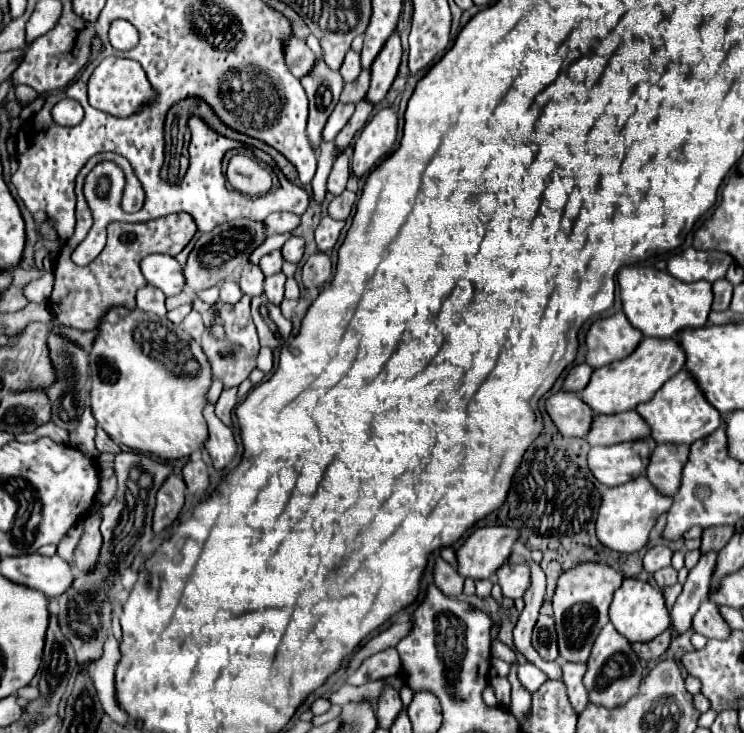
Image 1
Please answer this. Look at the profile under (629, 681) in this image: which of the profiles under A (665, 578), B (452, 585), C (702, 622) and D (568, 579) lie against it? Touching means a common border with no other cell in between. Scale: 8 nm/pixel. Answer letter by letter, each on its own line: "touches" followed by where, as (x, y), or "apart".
A: apart
B: apart
C: apart
D: touches (594, 642)

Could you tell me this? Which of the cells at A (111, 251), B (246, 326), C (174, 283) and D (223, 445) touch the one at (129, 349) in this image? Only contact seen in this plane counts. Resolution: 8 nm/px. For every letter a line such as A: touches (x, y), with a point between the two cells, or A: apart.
A: touches (111, 309)
B: touches (208, 359)
C: apart
D: touches (206, 425)

